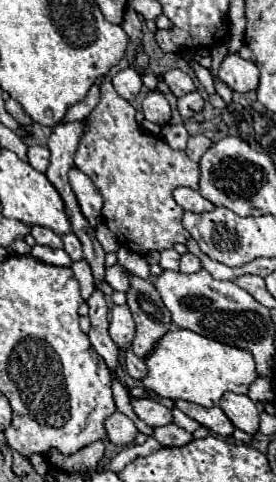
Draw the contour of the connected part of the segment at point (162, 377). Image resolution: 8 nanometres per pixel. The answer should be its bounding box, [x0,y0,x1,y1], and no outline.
[141,329,257,407]

